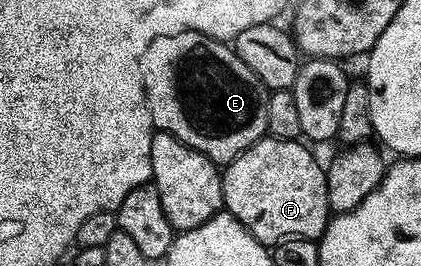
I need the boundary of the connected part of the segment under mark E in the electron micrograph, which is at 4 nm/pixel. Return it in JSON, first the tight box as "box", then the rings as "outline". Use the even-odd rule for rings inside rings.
{"box":[141,29,270,163],"outline":[[[189,29],[183,34],[171,34],[166,37],[155,38],[141,57],[141,82],[145,84],[145,98],[147,99],[147,107],[151,111],[154,130],[171,134],[175,139],[179,139],[185,145],[190,145],[195,151],[199,151],[204,157],[211,158],[214,163],[234,161],[247,147],[251,147],[260,137],[266,136],[267,99],[270,90],[265,87],[259,75],[239,57],[233,47],[226,44],[224,40],[209,36],[208,33],[197,33],[193,29]]]}

